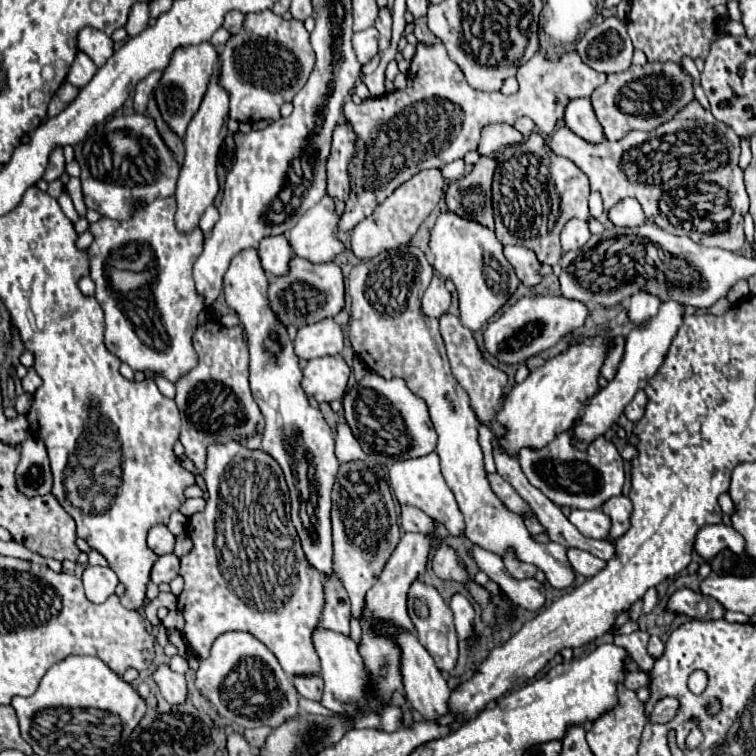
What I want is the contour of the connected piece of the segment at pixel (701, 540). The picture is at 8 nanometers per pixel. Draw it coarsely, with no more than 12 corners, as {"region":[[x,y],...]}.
{"region":[[725,524],[703,526],[695,552],[711,560],[725,548],[743,554],[743,536]]}

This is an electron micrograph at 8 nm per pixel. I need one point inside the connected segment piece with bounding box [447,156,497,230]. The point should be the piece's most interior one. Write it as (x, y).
(471, 198)

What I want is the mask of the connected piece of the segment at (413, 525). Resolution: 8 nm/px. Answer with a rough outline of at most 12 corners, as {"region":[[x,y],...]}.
{"region":[[401,506],[407,532],[433,532],[431,518],[415,506]]}

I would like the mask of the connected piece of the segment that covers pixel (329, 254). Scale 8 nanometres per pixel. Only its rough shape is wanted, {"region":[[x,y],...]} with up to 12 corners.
{"region":[[331,196],[289,232],[299,258],[331,262],[343,244]]}

